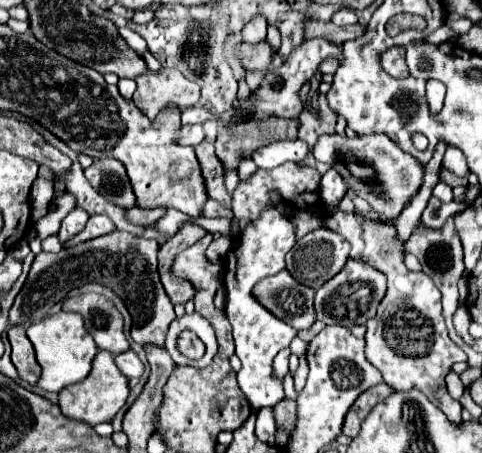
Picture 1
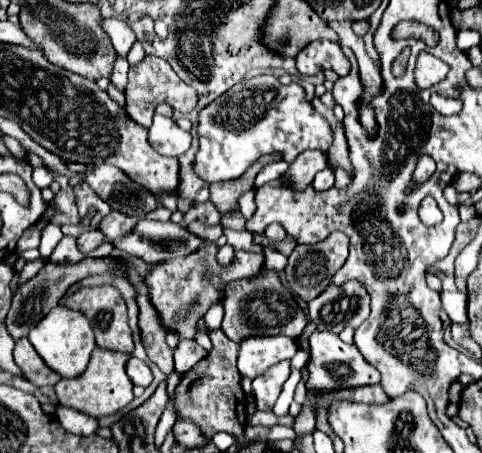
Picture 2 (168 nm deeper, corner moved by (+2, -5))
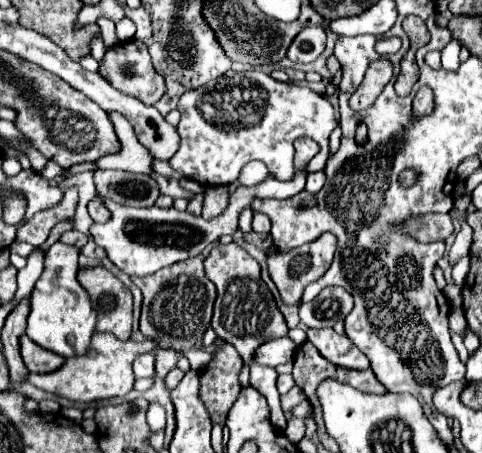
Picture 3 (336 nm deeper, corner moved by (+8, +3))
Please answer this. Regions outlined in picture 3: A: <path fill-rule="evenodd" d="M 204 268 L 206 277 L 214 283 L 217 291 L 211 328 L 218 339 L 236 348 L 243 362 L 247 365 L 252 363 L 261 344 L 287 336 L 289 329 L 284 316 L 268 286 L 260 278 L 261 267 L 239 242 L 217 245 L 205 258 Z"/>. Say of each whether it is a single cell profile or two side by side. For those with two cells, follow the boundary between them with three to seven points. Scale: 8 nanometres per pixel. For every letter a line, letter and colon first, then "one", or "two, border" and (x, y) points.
A: one

